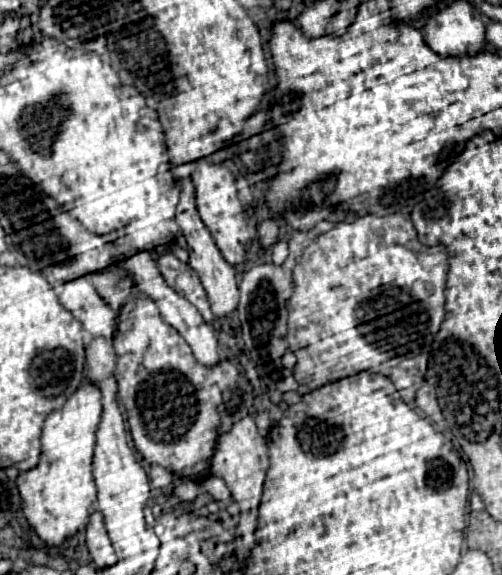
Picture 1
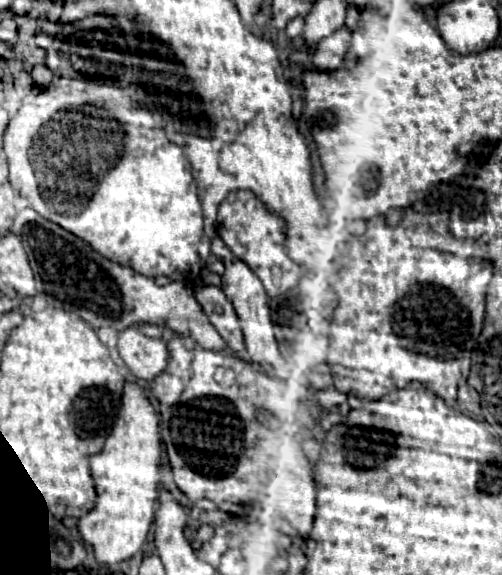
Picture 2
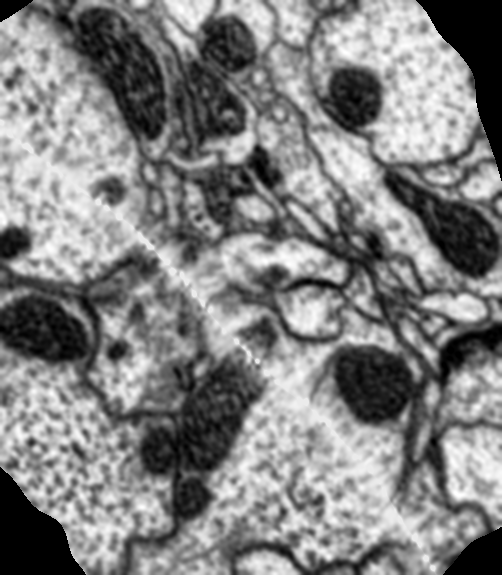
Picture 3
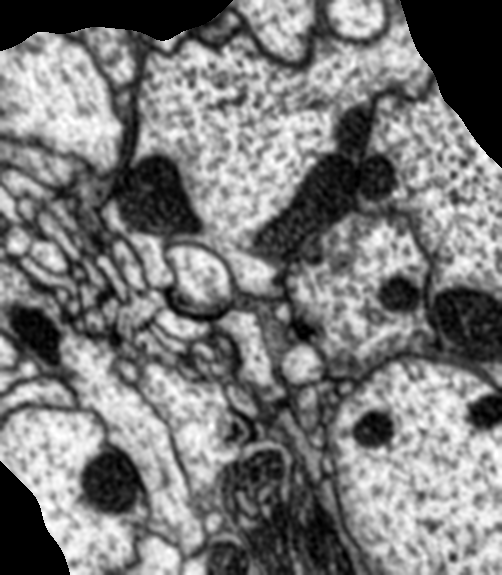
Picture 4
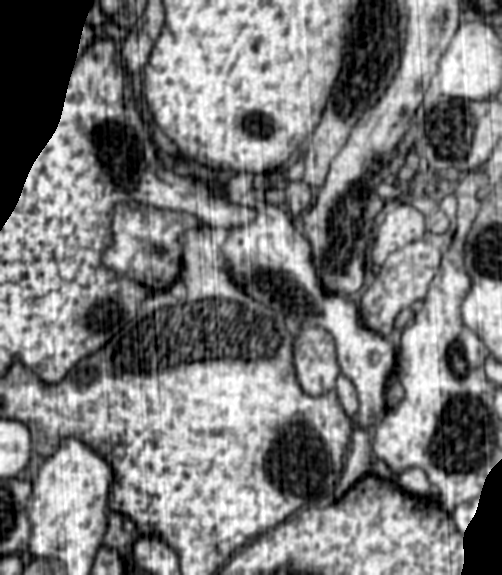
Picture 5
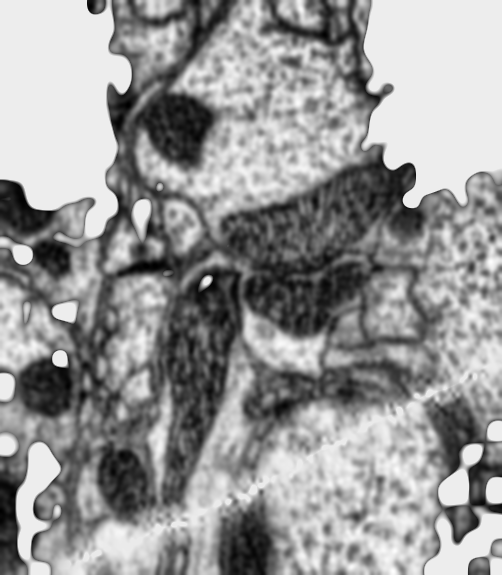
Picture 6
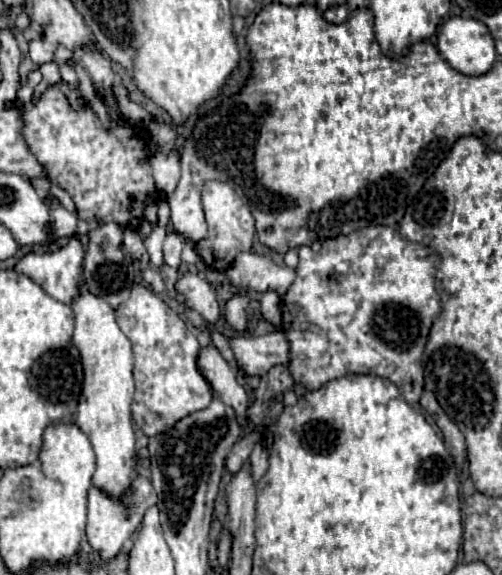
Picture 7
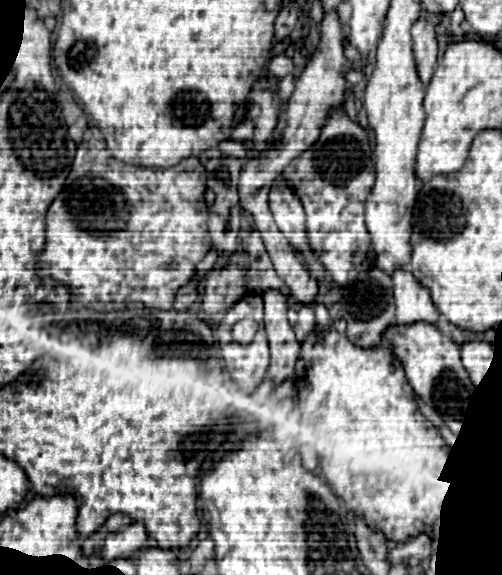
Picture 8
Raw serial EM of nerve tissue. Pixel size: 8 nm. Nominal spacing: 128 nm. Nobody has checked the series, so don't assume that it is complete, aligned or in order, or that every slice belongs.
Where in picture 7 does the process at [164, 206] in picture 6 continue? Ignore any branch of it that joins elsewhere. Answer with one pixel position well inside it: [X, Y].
[231, 228]

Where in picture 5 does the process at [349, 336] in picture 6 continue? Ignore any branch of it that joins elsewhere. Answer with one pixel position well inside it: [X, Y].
[194, 404]

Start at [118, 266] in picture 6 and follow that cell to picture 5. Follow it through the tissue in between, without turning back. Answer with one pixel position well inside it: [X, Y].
[289, 288]

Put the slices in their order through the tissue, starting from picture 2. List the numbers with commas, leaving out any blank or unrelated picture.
2, 1, 8, 7, 4, 3, 5, 6

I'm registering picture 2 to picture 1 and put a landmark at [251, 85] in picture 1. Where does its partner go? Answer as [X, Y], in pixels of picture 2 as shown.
[272, 112]

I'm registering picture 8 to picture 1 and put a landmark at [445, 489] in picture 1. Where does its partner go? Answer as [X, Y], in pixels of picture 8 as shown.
[75, 35]

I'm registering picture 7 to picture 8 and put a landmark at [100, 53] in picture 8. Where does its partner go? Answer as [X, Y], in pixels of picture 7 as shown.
[418, 476]

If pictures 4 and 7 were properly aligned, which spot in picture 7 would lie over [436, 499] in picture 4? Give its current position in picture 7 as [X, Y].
[346, 527]

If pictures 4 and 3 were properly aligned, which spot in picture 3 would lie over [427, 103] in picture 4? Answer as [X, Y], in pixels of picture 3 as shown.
[119, 538]

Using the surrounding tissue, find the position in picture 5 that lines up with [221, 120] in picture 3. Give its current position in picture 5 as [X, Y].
[391, 166]

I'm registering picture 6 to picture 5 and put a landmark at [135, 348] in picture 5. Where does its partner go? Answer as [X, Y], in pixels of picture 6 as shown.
[371, 196]

